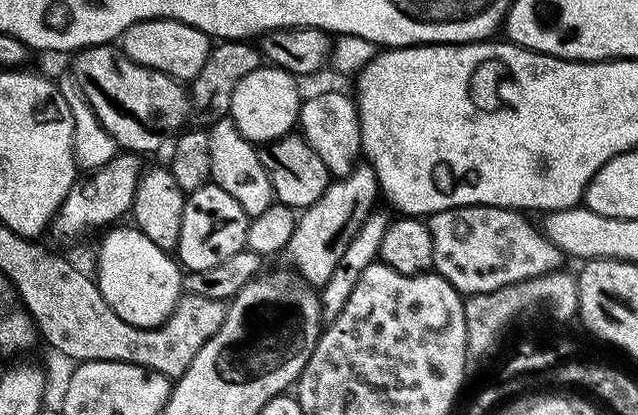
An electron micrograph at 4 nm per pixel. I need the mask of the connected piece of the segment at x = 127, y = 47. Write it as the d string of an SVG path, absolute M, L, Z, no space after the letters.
M173 19L138 21L126 28L118 40L119 49L130 61L150 70L160 70L179 81L190 81L199 73L202 65L206 65L213 46L213 40L207 33Z

